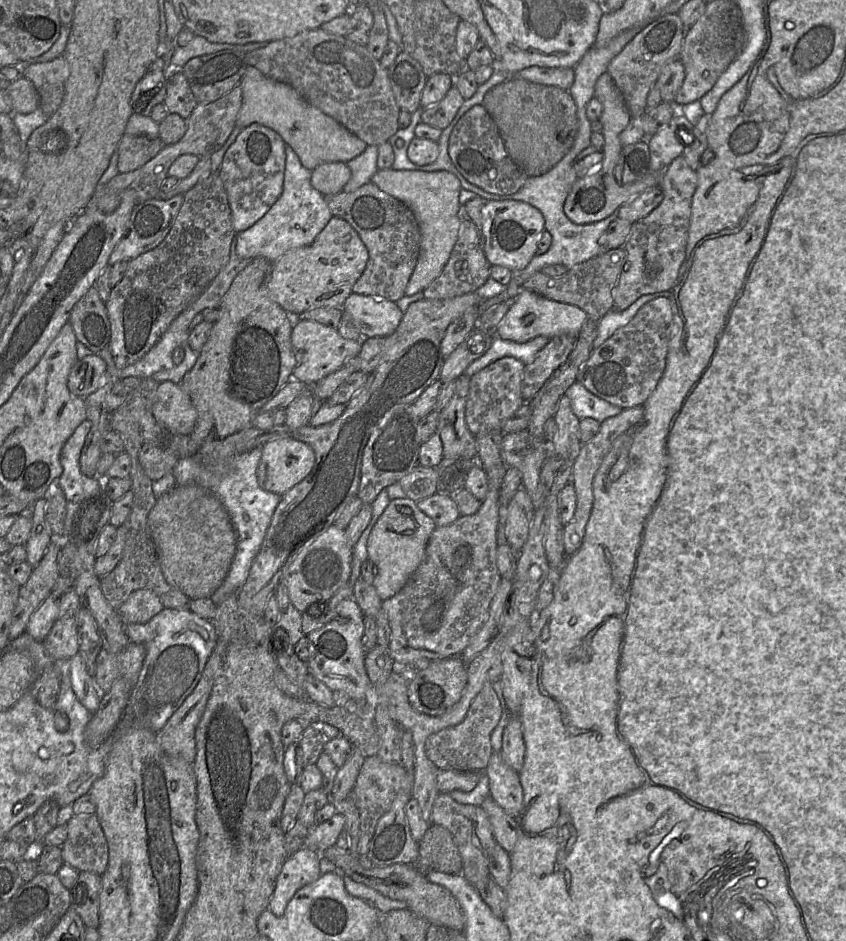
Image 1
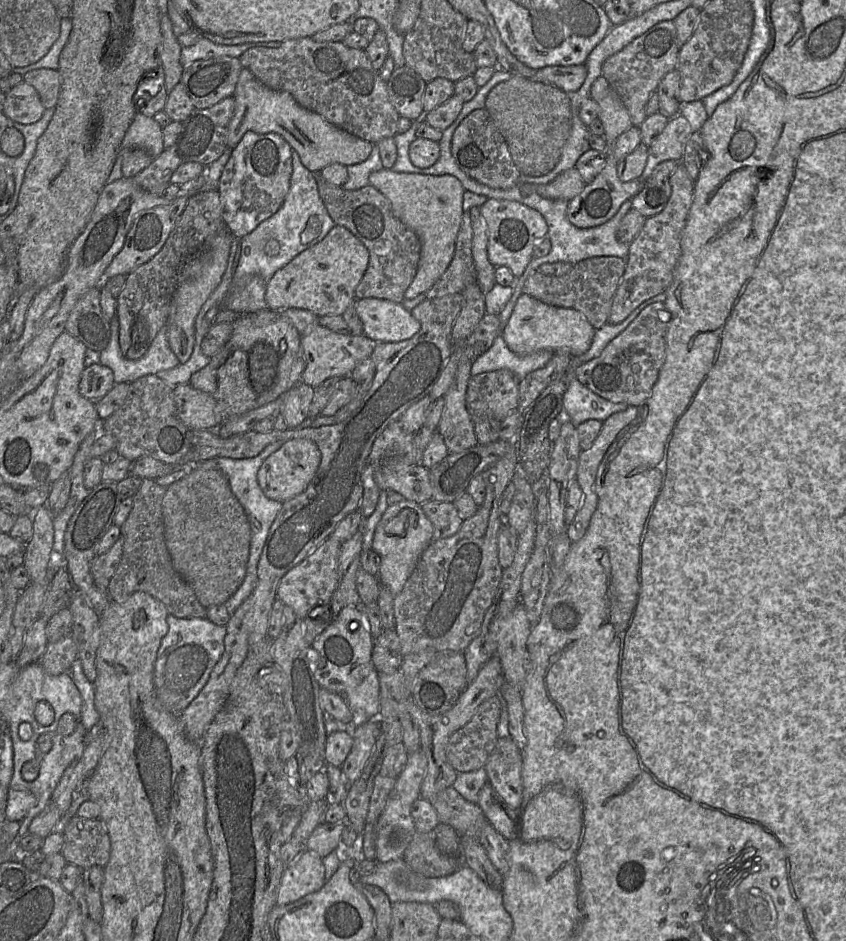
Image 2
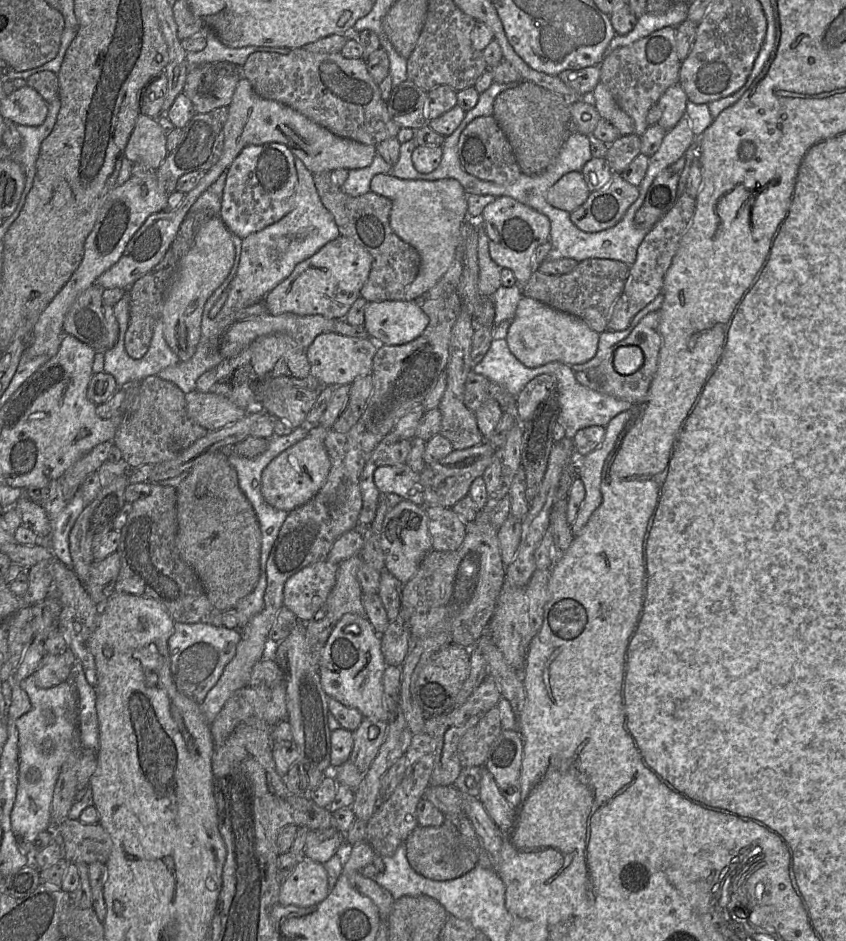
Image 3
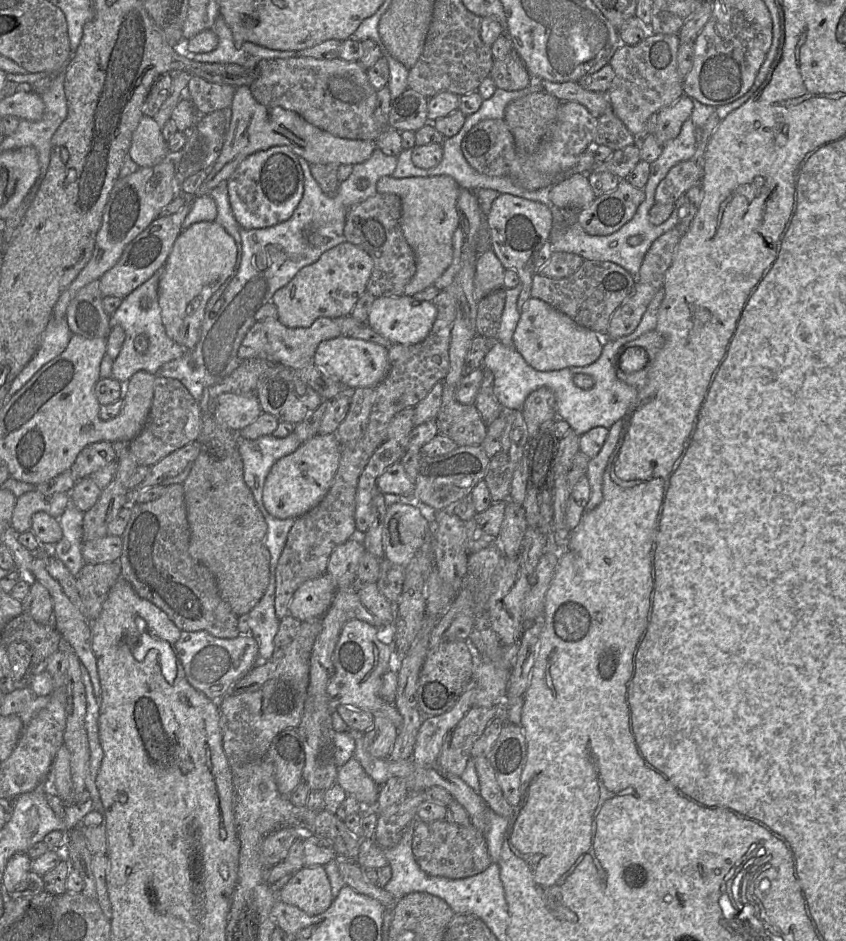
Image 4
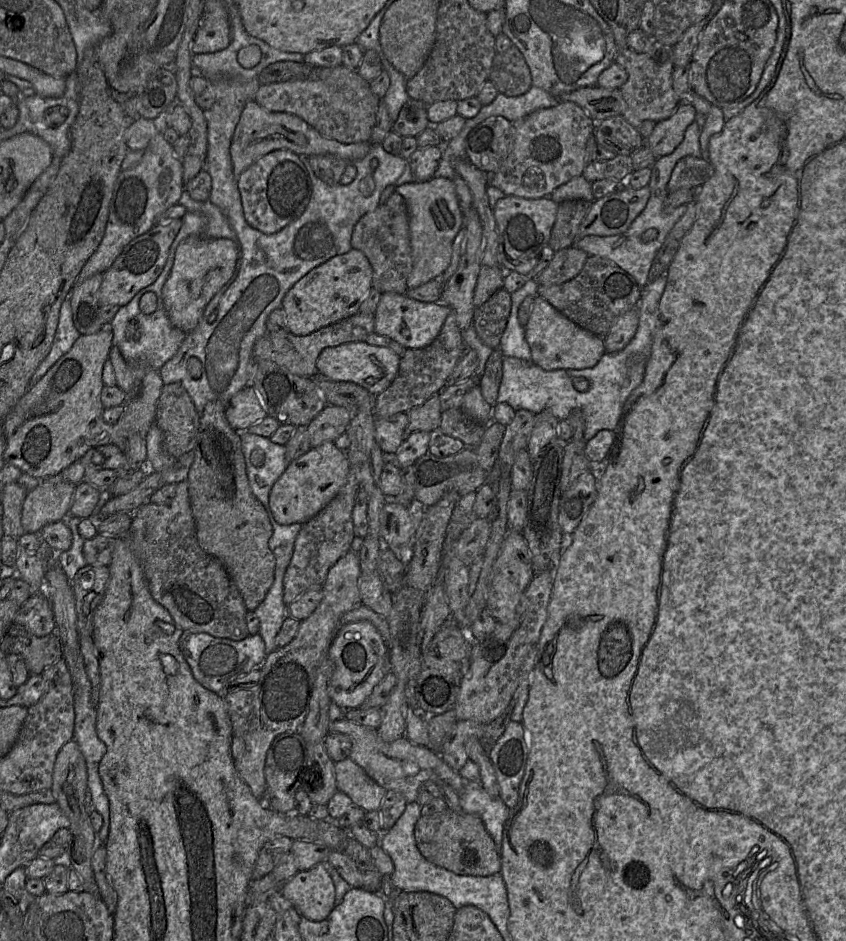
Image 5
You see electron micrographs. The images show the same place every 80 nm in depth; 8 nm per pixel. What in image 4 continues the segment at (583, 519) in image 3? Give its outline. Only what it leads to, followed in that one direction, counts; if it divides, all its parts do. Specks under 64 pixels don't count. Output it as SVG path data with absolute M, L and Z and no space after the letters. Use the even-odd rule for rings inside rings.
M622 419L616 421L610 428L600 452L594 458L589 459L586 477L589 480L591 494L585 506L585 512L589 512L600 504L603 499L602 480L608 459L613 453L623 426Z

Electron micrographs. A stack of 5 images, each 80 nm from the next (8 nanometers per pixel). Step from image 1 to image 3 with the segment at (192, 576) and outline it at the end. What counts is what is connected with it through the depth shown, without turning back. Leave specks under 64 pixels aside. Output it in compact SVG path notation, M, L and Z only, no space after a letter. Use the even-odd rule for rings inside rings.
M220 450L203 455L190 469L188 476L176 487L178 522L176 547L181 558L190 565L197 574L211 604L221 612L234 609L241 599L253 591L260 577L261 529L259 521L251 503L239 487L237 472L228 461L228 454L227 451Z

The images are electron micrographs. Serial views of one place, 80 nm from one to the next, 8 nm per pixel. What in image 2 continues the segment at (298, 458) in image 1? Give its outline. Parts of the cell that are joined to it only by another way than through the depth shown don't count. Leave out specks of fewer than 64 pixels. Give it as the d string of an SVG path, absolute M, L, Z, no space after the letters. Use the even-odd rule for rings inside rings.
M310 439L287 440L268 456L257 473L259 486L269 499L284 503L302 493L315 476L321 462L321 452Z

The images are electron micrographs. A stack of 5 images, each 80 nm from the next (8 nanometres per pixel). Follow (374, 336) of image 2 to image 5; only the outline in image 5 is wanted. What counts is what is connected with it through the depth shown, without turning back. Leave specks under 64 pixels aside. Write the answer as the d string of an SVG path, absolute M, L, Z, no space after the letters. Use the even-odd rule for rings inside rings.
M386 292L380 297L374 312L374 332L398 342L406 349L424 348L438 336L450 312L452 309L441 301L421 302L408 297L406 294Z

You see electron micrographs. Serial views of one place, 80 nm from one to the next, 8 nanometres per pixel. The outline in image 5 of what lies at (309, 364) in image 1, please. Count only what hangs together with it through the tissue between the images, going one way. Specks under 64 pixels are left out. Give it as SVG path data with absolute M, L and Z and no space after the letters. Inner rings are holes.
M349 342L323 349L317 359L318 375L336 382L352 382L368 390L373 396L385 391L399 370L400 356L386 347L366 342Z

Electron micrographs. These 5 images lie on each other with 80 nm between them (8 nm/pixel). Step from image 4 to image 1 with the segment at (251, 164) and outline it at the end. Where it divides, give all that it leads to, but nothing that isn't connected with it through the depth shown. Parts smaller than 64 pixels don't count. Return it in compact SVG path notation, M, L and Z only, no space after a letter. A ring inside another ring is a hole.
M253 123L240 130L224 154L219 176L227 194L235 233L247 230L262 218L283 191L286 143L274 130Z

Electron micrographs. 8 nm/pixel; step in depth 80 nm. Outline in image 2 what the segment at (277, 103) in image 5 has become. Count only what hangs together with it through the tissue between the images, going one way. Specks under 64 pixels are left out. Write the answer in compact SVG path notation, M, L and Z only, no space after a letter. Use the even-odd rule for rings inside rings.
M305 37L286 40L277 48L252 48L239 59L242 68L248 69L267 88L288 92L303 108L358 138L377 144L397 134L400 115L390 102L387 83L373 69L364 50L348 48L343 42L316 42L312 37Z

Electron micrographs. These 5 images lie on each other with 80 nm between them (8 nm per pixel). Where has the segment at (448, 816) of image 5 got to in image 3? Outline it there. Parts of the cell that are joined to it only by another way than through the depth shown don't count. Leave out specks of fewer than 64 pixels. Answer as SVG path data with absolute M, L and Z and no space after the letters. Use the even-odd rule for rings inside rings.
M418 825L405 841L406 855L410 866L420 875L446 881L458 878L478 865L478 855L465 845L449 828L441 826Z

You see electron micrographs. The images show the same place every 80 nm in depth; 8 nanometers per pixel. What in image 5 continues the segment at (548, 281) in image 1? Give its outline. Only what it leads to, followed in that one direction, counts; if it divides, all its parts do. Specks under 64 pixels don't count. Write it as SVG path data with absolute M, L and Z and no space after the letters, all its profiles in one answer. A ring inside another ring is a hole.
M589 256L577 276L558 285L538 285L537 295L580 328L604 338L617 317L637 308L641 288L630 274L613 261Z

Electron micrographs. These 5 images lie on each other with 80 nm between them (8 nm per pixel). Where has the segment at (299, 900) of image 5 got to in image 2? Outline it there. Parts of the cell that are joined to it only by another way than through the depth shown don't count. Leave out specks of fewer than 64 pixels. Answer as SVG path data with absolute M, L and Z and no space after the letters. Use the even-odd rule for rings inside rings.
M305 849L292 864L285 867L276 905L285 906L310 893L317 892L325 882L322 858Z

